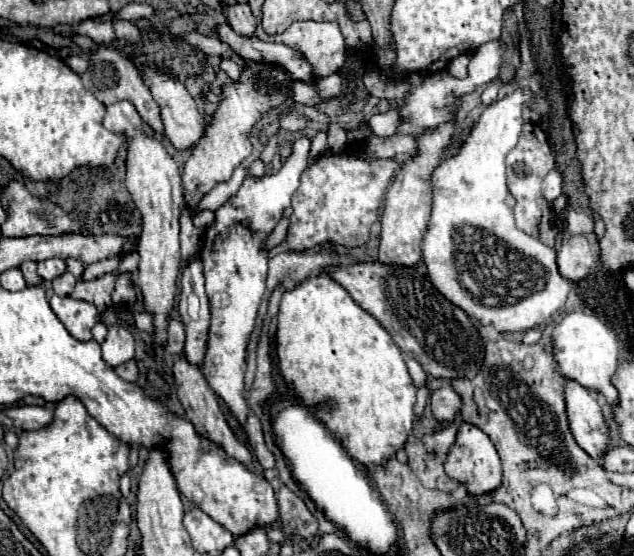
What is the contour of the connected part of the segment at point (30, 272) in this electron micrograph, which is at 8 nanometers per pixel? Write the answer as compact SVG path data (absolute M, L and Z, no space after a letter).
M25 262L19 266L19 270L23 272L25 280L29 286L35 286L35 284L41 284L41 278L37 276L37 262Z

